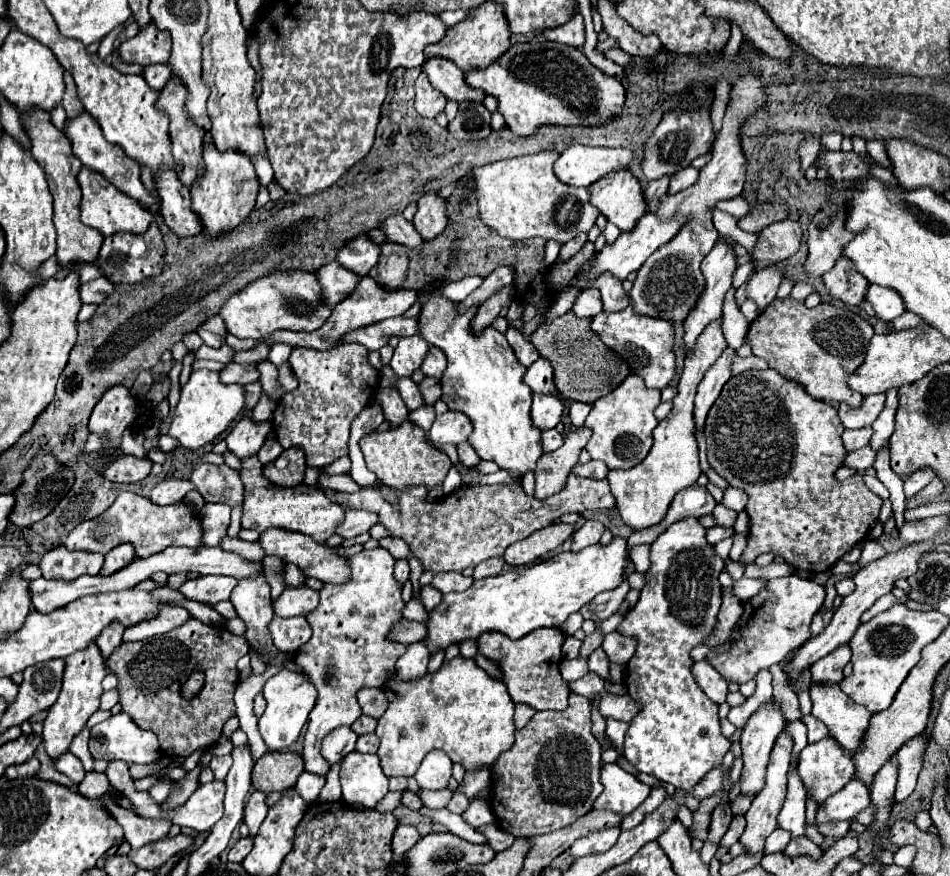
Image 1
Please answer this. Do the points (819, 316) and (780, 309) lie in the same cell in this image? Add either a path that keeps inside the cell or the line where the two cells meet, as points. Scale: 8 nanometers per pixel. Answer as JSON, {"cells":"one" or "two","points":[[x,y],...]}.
{"cells":"one","points":[[800,311]]}

